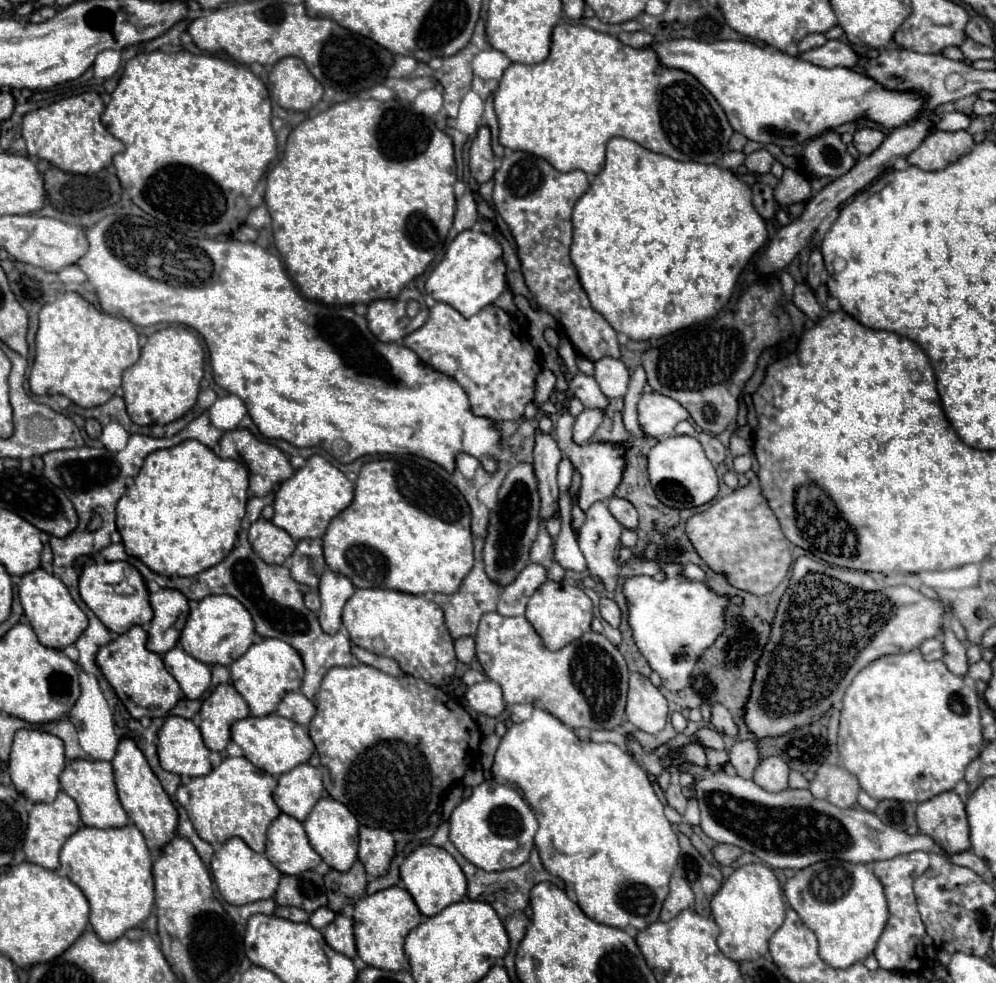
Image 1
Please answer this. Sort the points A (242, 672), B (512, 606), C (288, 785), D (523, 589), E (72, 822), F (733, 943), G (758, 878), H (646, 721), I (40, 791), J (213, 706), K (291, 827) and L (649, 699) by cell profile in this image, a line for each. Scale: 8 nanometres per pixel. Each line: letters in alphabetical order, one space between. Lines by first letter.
A
B D
C
E
F G
H L
I
J
K

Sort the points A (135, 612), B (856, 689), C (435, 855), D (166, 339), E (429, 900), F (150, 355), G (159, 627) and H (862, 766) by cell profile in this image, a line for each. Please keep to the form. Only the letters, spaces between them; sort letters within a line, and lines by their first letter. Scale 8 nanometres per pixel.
A
B H
C E
D F
G

